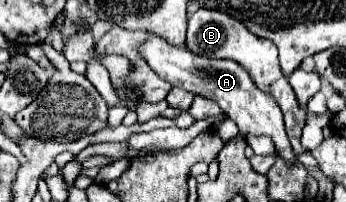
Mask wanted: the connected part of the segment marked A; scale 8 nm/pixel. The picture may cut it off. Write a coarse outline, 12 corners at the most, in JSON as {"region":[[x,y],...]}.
{"region":[[160,36],[140,52],[172,86],[214,100],[246,134],[296,160],[282,110],[238,62]]}

